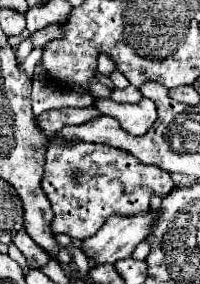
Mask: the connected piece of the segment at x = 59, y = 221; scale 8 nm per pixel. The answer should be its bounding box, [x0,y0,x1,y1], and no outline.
[42,140,174,240]

